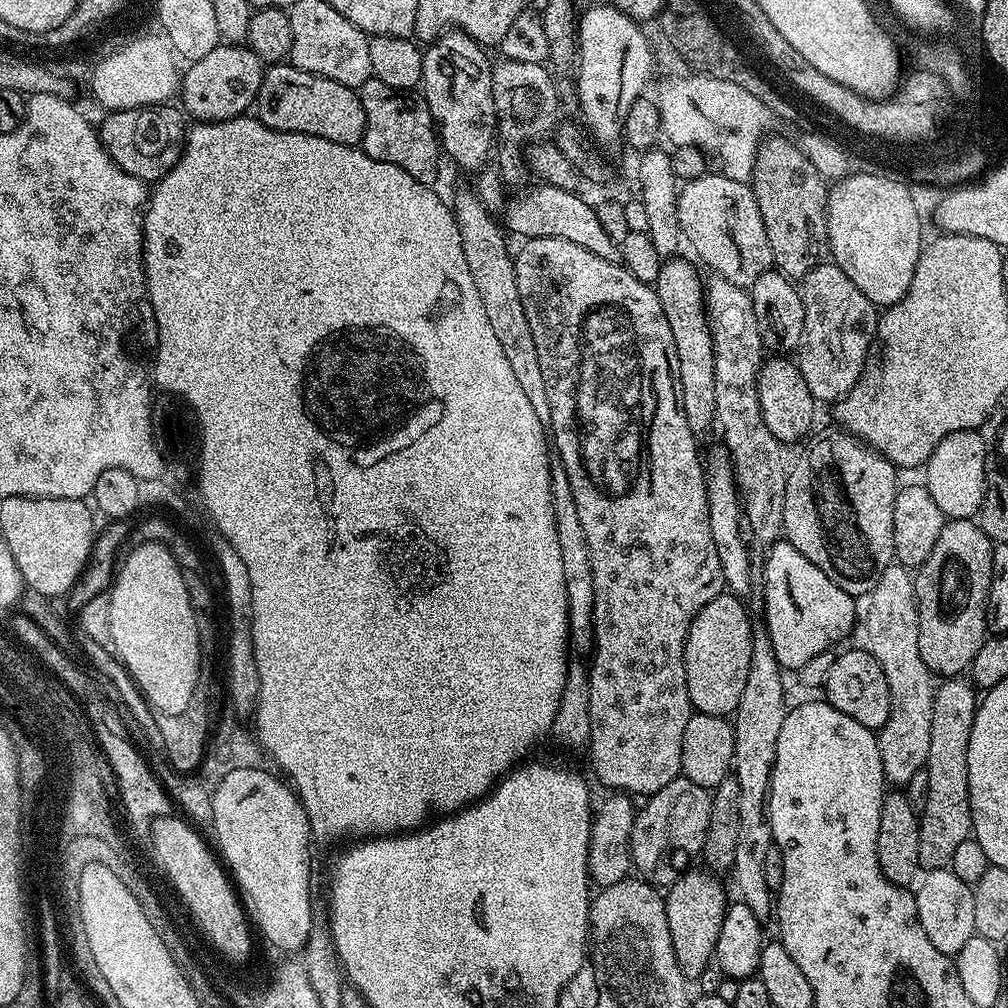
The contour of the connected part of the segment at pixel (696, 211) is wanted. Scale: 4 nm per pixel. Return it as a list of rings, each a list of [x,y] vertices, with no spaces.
[[[705,174],[685,180],[676,194],[678,222],[683,239],[696,251],[695,259],[705,264],[717,276],[734,282],[734,286],[751,289],[758,274],[773,267],[770,254],[770,238],[766,238],[766,226],[762,226],[762,214],[748,184],[722,174]]]

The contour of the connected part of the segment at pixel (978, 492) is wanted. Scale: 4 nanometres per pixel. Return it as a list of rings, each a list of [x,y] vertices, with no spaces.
[[[979,431],[970,432],[952,432],[946,438],[942,438],[942,442],[938,442],[938,446],[930,454],[926,471],[928,471],[928,480],[926,479],[926,487],[928,493],[934,498],[934,502],[938,502],[938,510],[942,510],[942,514],[948,520],[971,520],[979,513],[982,506],[982,498],[984,497],[984,482],[986,479],[986,467],[984,463],[988,460],[988,448],[984,445],[984,440],[980,437]]]

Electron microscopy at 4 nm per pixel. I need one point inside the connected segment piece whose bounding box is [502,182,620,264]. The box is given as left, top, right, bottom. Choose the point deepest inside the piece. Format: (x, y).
(546, 210)

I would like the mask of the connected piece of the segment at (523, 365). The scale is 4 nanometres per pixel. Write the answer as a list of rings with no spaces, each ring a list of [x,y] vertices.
[[[475,191],[458,193],[450,200],[450,207],[456,215],[458,234],[462,238],[462,254],[466,254],[466,266],[470,266],[470,278],[474,278],[474,290],[478,290],[478,298],[482,298],[486,319],[490,321],[502,351],[506,353],[506,359],[510,361],[514,378],[518,378],[518,386],[522,386],[522,394],[526,394],[534,414],[538,414],[538,422],[548,426],[550,402],[546,402],[546,382],[542,382],[542,370],[538,370],[538,350],[530,334],[530,322],[526,322],[526,310],[522,310],[516,262],[510,248],[508,252],[508,244],[504,241],[505,233],[497,219],[487,212]]]

